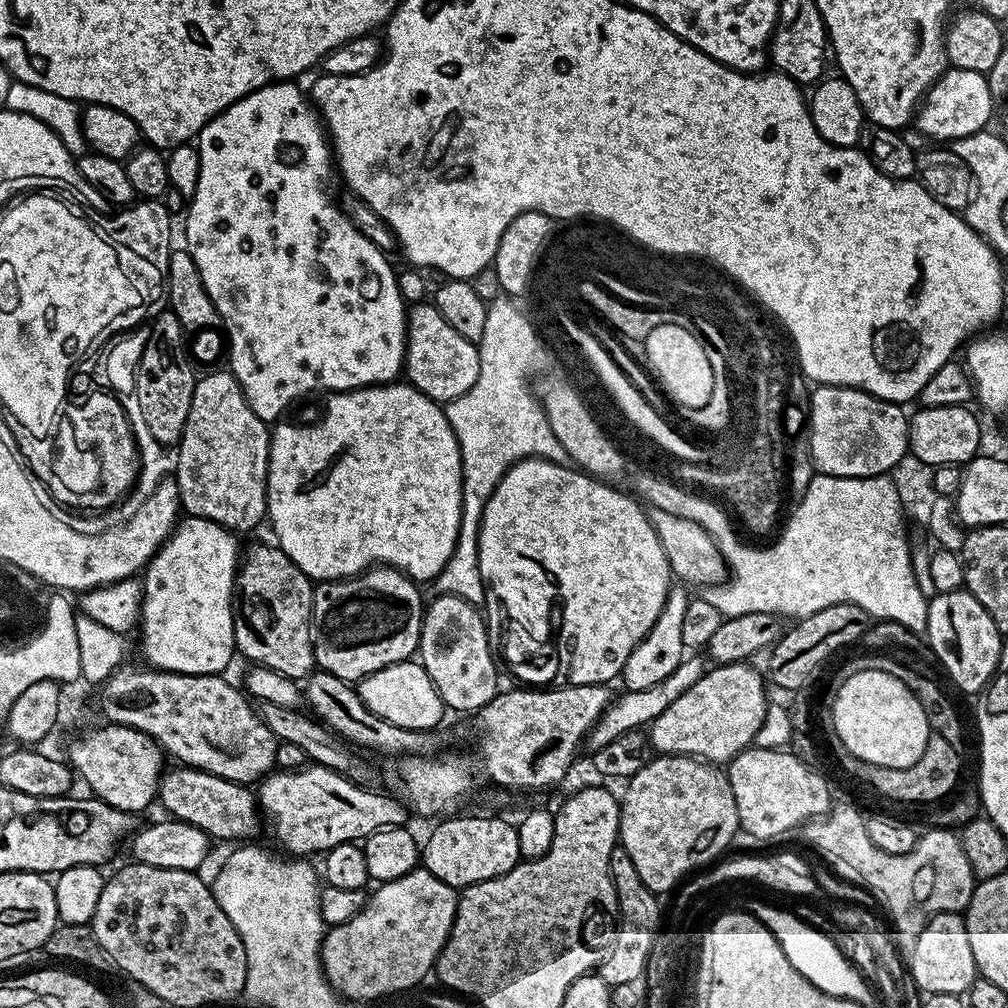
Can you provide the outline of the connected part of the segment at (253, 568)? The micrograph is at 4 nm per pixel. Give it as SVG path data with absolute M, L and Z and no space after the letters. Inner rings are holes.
M256 544L243 553L236 570L236 587L234 589L234 638L236 652L252 660L253 665L270 670L278 670L278 674L286 674L291 680L303 681L313 671L316 659L312 649L312 589L313 581L279 547L268 544Z

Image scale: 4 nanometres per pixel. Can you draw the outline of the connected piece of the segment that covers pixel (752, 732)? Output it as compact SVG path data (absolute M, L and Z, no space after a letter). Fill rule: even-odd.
M741 662L738 664L722 664L719 666L712 666L705 671L702 678L698 678L698 682L694 682L694 686L690 686L690 690L686 690L686 694L682 694L682 698L677 698L669 708L662 710L662 714L658 714L658 718L652 721L650 725L650 744L657 753L666 756L694 756L705 762L727 762L743 750L749 747L755 741L759 728L763 726L764 715L767 713L767 708L770 703L770 697L764 693L764 684L766 680L761 673L748 662Z

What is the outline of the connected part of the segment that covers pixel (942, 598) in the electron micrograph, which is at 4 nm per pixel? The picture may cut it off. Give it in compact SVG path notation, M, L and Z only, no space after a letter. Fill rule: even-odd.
M966 590L937 592L929 599L926 644L932 647L932 652L940 659L941 666L948 671L949 678L962 691L979 693L996 675L996 665L1000 663L1000 649L1002 647L1000 640L1002 640L1002 634L998 630L998 626L994 626L994 618L990 618L990 614L986 614L986 610L982 610L982 602L978 602L978 598L974 598L974 594L970 594Z

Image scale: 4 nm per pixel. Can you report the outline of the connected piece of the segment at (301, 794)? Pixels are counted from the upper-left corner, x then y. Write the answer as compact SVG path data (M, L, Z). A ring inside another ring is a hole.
M321 764L295 770L276 770L258 784L259 811L263 819L272 823L272 832L285 848L283 851L296 858L311 857L311 852L323 854L339 844L363 841L365 836L380 828L405 827L409 823L410 812L397 800L383 796L380 790L360 788Z

